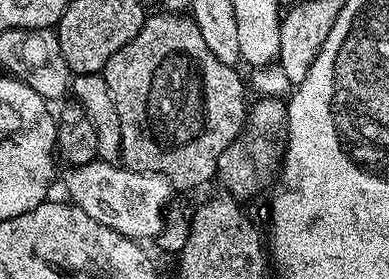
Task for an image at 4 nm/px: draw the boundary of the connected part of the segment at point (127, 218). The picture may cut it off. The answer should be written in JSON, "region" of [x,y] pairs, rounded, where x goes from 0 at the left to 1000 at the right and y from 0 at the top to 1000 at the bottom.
{"region":[[[244,573],[221,591],[193,591],[167,634],[175,717],[198,735],[244,799],[306,828],[306,842],[339,849],[355,871],[391,867],[419,814],[424,749],[434,738],[450,681],[414,620],[337,613],[308,584]]]}

